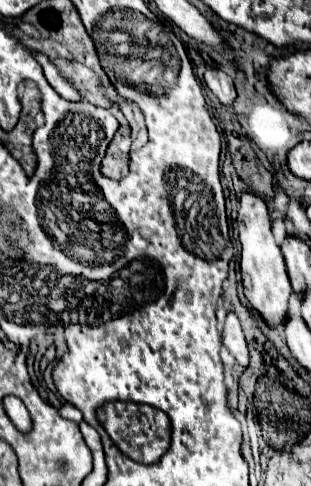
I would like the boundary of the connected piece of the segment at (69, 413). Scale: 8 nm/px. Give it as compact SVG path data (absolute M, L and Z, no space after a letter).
M68 402L63 403L62 406L58 408L58 412L60 412L60 416L63 418L74 420L76 424L80 424L80 422L82 422L82 414L80 414L80 410L78 410L76 406L68 404Z

